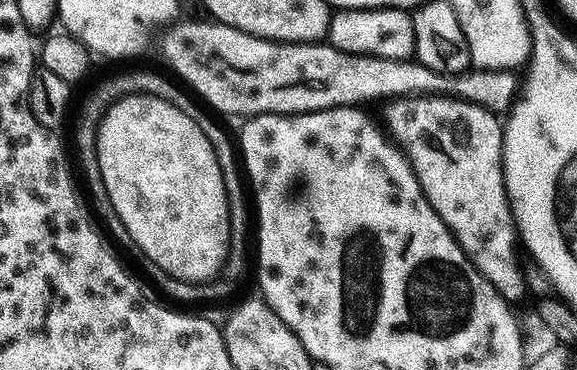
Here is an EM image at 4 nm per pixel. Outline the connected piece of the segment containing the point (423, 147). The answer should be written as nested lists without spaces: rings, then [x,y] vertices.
[[[389,92],[386,99],[387,130],[395,137],[423,195],[437,216],[452,231],[455,241],[470,261],[497,284],[495,293],[513,303],[523,294],[523,270],[520,263],[511,266],[503,254],[491,258],[491,234],[495,238],[517,238],[515,223],[503,187],[503,127],[491,122],[487,109],[477,103],[450,94],[402,94]]]

